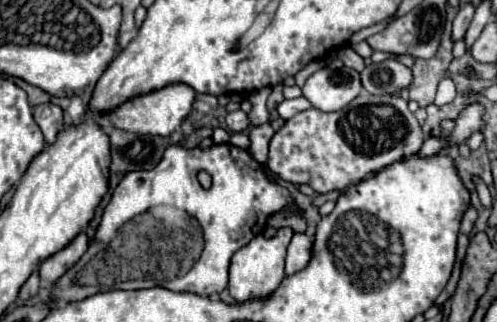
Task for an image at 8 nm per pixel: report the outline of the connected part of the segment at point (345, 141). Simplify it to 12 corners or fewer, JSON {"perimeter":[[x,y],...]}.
{"perimeter":[[394,95],[312,107],[270,141],[268,169],[316,193],[404,157],[424,133]]}

